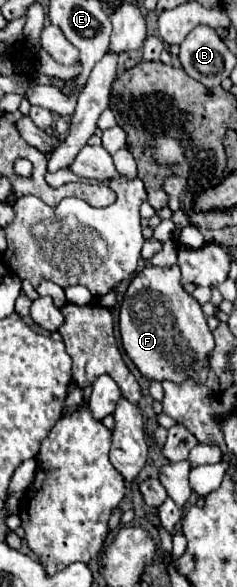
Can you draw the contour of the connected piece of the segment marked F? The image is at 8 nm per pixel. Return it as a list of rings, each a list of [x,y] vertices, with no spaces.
[[[147,265],[137,273],[121,303],[119,331],[125,353],[149,381],[171,381],[179,385],[187,379],[195,383],[207,379],[213,335],[201,305],[181,287],[181,271],[177,265]]]

